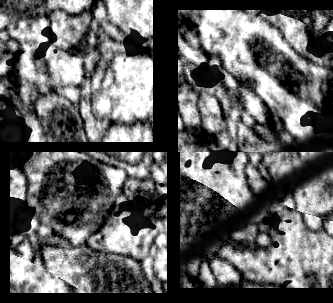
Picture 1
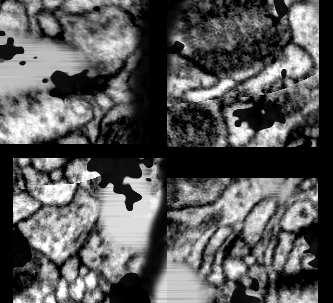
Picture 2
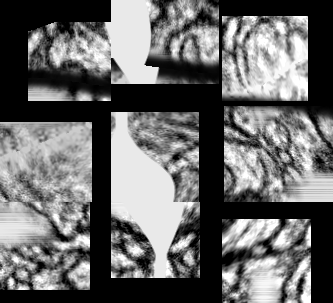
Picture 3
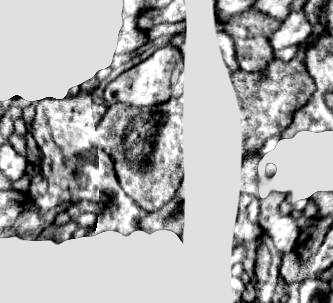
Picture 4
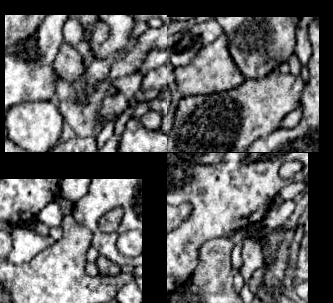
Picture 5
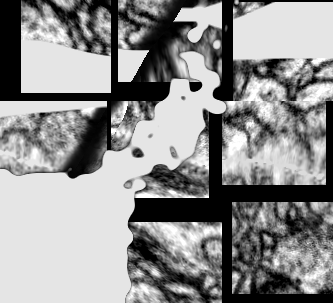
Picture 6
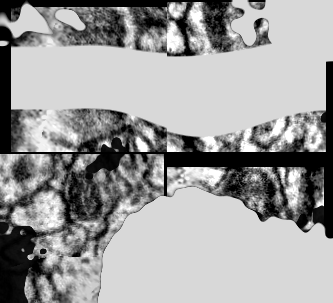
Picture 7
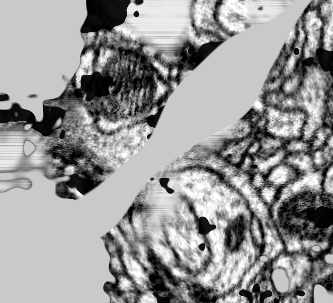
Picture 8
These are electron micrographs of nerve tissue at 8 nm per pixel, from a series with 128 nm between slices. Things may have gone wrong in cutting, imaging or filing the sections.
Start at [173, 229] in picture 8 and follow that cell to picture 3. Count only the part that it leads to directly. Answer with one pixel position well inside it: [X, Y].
[190, 185]

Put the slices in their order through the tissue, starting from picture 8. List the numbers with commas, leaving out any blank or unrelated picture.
8, 3, 4, 6, 5, 1, 2, 7

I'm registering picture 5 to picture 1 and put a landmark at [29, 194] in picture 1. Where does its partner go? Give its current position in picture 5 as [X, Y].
[302, 38]

